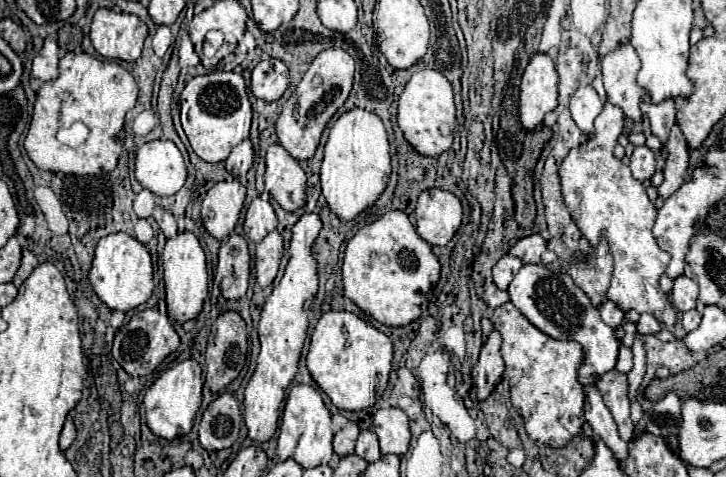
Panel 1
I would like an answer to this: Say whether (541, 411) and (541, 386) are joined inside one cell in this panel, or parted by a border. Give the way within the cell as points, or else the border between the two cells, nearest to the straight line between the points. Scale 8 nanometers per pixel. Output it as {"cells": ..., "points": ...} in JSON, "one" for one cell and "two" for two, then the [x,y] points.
{"cells":"one","points":[[545,405],[539,397]]}

